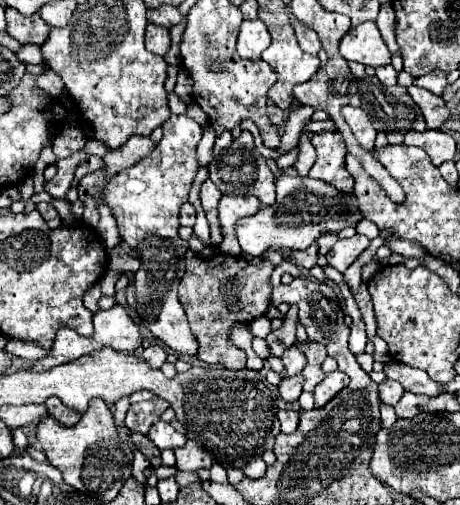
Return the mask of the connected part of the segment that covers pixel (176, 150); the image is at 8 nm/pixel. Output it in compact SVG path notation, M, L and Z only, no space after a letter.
M172 114L162 130L164 136L150 156L126 168L106 184L106 204L112 208L122 240L142 262L132 276L138 304L136 312L142 324L174 352L196 356L198 340L178 300L178 284L184 276L184 254L188 250L188 242L178 236L178 210L188 202L188 192L198 172L196 146L202 138L202 126L186 114Z

